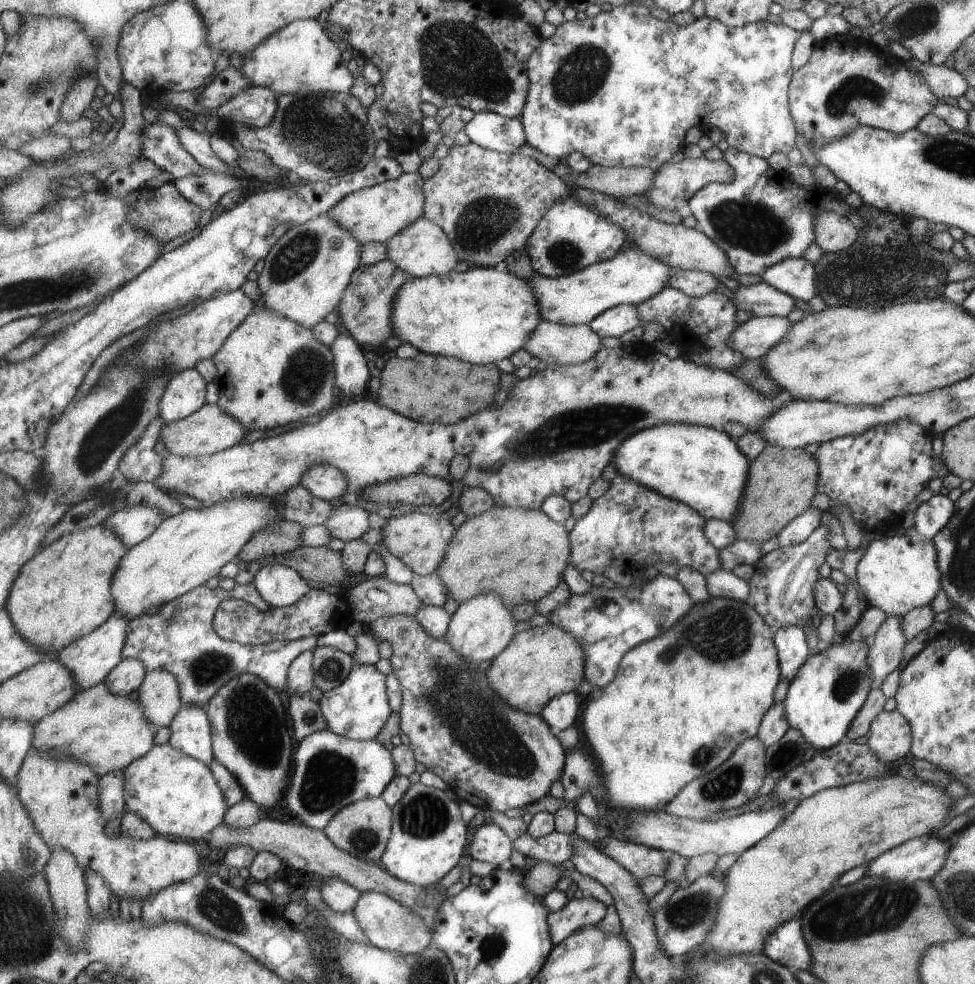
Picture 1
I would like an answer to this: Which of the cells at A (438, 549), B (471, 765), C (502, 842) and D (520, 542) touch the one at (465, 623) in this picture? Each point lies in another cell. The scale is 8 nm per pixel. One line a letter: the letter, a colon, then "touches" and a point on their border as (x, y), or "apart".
A: apart
B: touches (458, 652)
C: apart
D: touches (477, 595)

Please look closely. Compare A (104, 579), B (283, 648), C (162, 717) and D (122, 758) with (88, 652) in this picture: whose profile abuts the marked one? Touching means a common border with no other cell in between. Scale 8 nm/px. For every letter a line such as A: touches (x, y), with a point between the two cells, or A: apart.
A: touches (87, 634)
B: touches (125, 640)
C: apart
D: touches (91, 686)

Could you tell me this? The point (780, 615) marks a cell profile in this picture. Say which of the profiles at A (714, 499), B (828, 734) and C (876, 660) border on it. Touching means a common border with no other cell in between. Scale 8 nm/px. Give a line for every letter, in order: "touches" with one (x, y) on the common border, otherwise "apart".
A: apart
B: apart
C: apart

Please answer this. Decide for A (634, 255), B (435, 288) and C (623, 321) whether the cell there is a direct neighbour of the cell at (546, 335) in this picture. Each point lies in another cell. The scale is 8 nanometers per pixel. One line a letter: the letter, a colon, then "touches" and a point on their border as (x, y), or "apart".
A: touches (564, 324)
B: touches (532, 333)
C: touches (594, 330)

